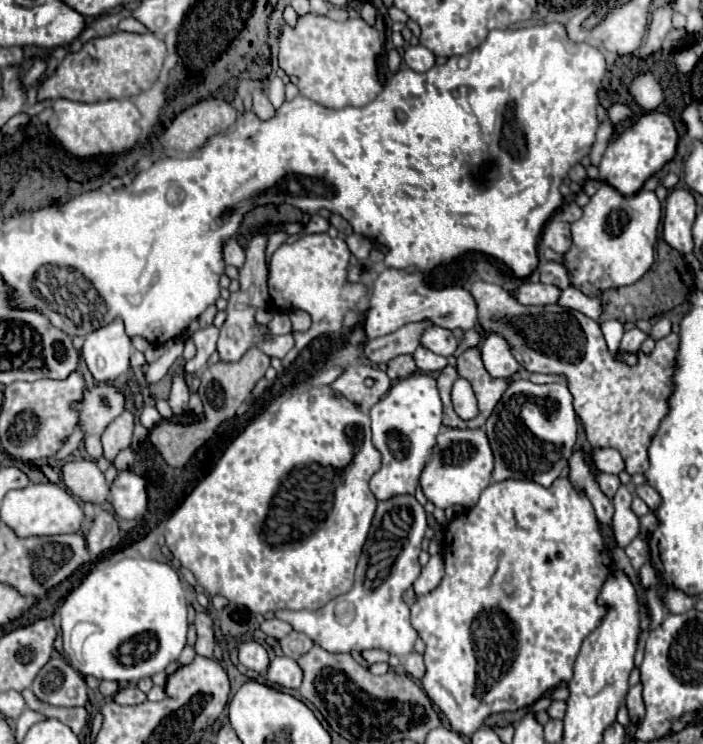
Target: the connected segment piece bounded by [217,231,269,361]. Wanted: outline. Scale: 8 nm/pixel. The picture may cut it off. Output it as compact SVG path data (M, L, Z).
M265 231L261 233L255 233L247 247L245 247L245 263L243 267L239 269L239 283L241 283L241 289L237 293L231 293L231 297L227 299L227 319L221 327L221 335L219 335L219 343L217 343L217 351L221 355L221 361L237 361L249 347L257 345L259 341L267 339L267 331L265 327L259 327L253 319L255 311L263 305L267 305L267 299L269 299L269 293L267 293L267 275L269 275L269 269L267 269L267 257L265 257L265 251L267 251L267 239L269 235Z

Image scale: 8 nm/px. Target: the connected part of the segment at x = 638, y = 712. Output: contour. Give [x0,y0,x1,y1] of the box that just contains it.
[627,683,645,723]

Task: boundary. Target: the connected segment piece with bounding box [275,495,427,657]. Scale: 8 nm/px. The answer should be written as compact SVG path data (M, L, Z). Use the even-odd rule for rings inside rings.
M399 495L389 501L379 501L369 537L365 541L363 553L357 563L355 571L355 583L353 589L345 595L335 597L325 607L317 611L277 611L275 617L281 621L287 621L293 625L295 631L305 633L315 641L315 645L321 645L323 649L331 653L361 653L363 649L383 649L389 655L407 655L413 651L413 643L417 639L417 631L411 627L409 621L409 607L403 601L403 593L413 585L413 581L419 577L421 565L417 561L421 553L421 541L427 529L427 513L423 505L413 495Z

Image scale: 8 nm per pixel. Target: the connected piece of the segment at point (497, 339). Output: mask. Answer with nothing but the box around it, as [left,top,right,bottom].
[481,331,519,379]

